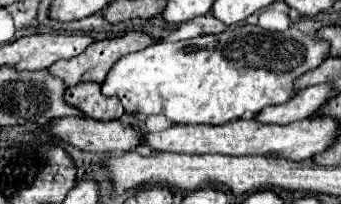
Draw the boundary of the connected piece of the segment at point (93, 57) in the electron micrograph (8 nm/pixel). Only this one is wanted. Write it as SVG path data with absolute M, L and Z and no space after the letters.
M133 30L117 38L105 38L101 42L93 42L83 54L69 60L59 60L49 70L53 72L53 76L63 78L67 86L75 86L85 80L103 82L109 68L113 68L113 64L119 58L123 58L129 52L143 50L155 42L157 38L149 36L147 32Z

